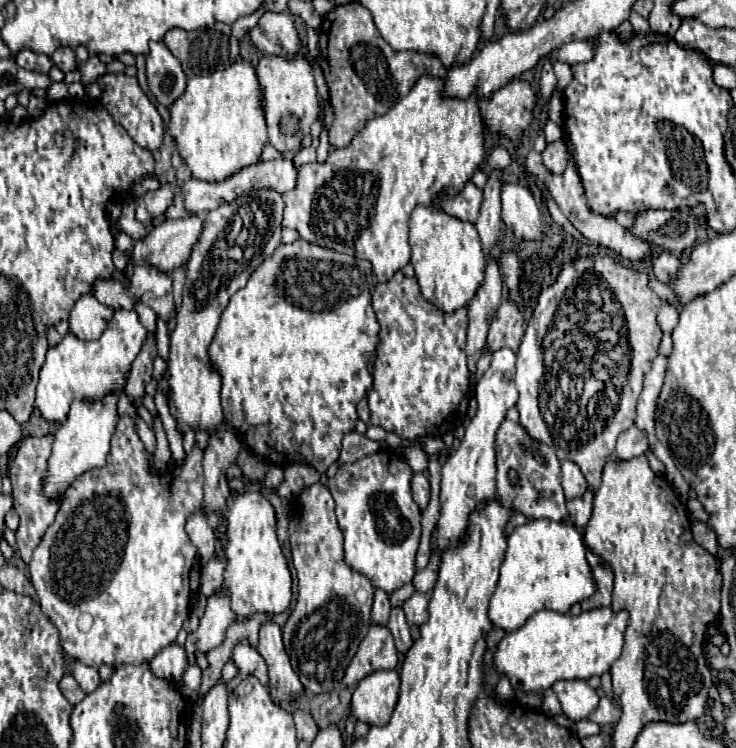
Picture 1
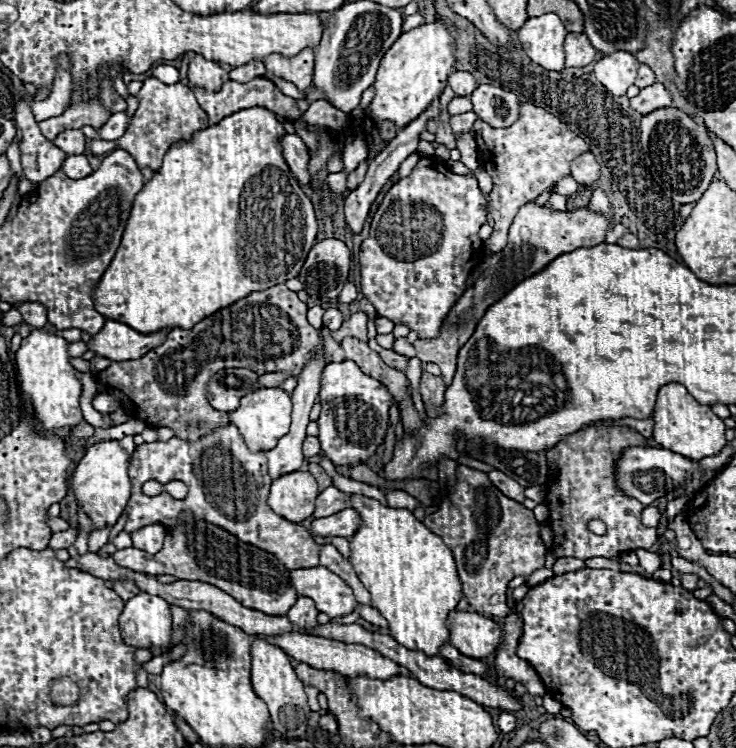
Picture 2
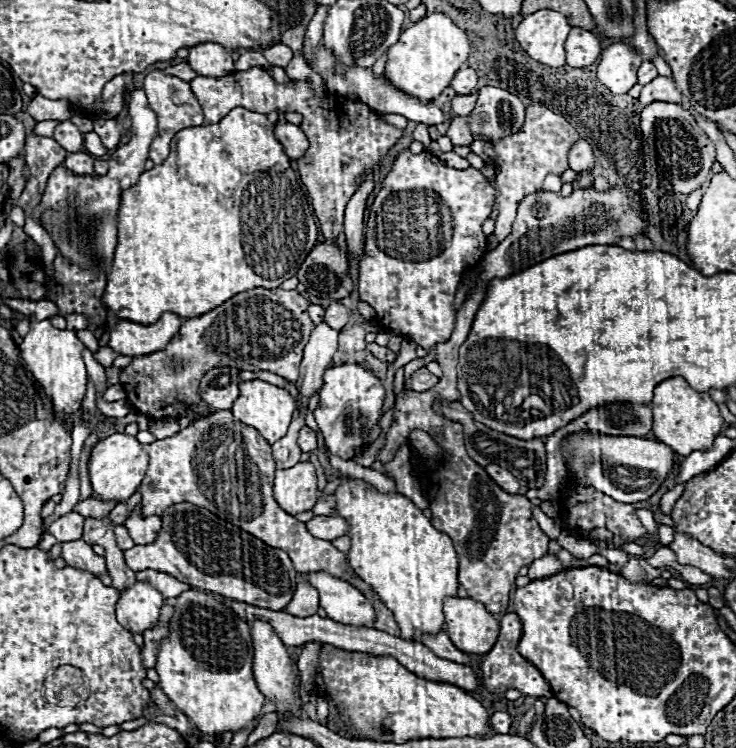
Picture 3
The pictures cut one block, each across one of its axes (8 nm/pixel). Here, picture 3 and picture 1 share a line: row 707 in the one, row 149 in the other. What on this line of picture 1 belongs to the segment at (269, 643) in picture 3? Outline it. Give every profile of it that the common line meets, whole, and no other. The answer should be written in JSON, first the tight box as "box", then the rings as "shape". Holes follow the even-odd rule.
{"box":[256,56,318,152],"shape":[[[262,56],[256,66],[260,82],[262,110],[268,126],[268,142],[278,152],[298,152],[300,140],[310,132],[310,126],[318,118],[318,92],[312,76],[312,66],[304,58],[284,60],[280,56]]]}

